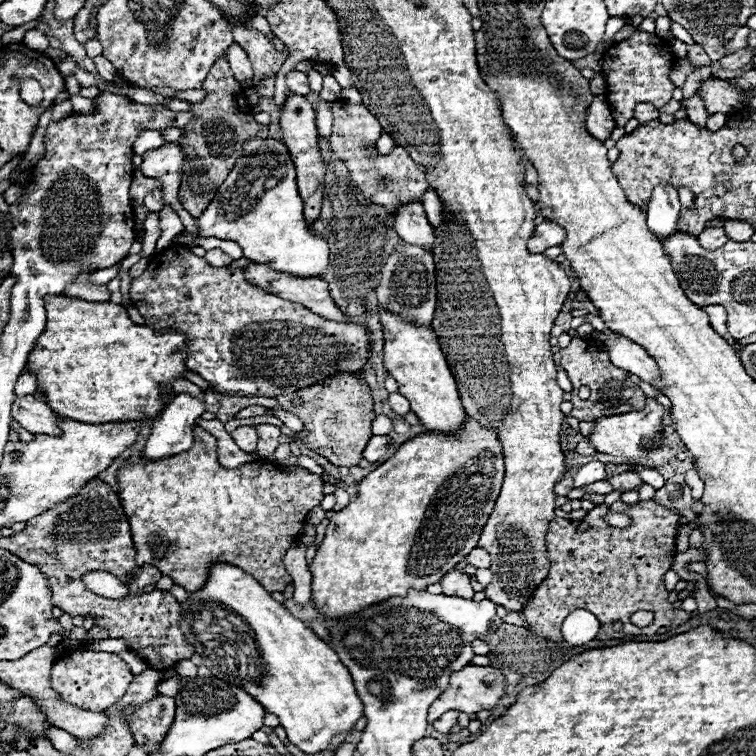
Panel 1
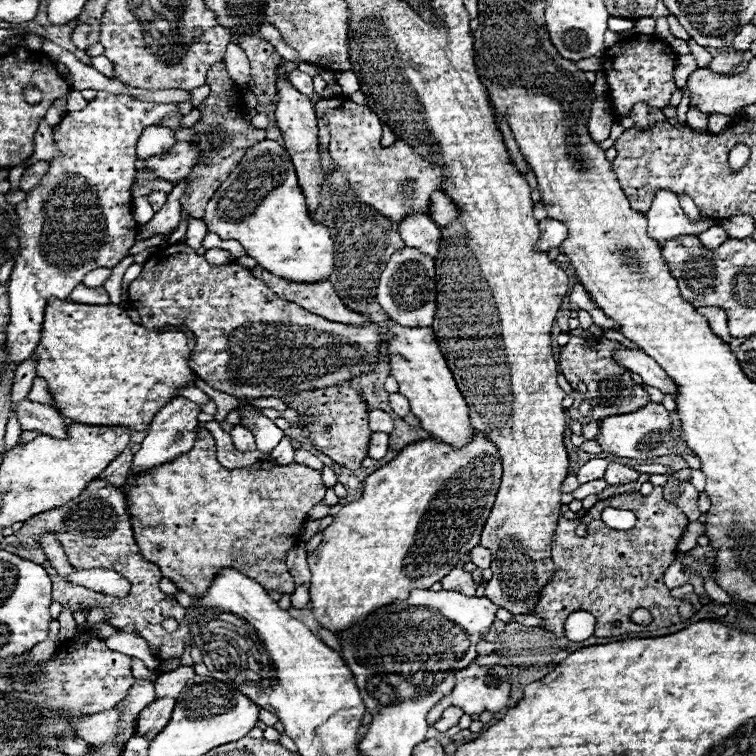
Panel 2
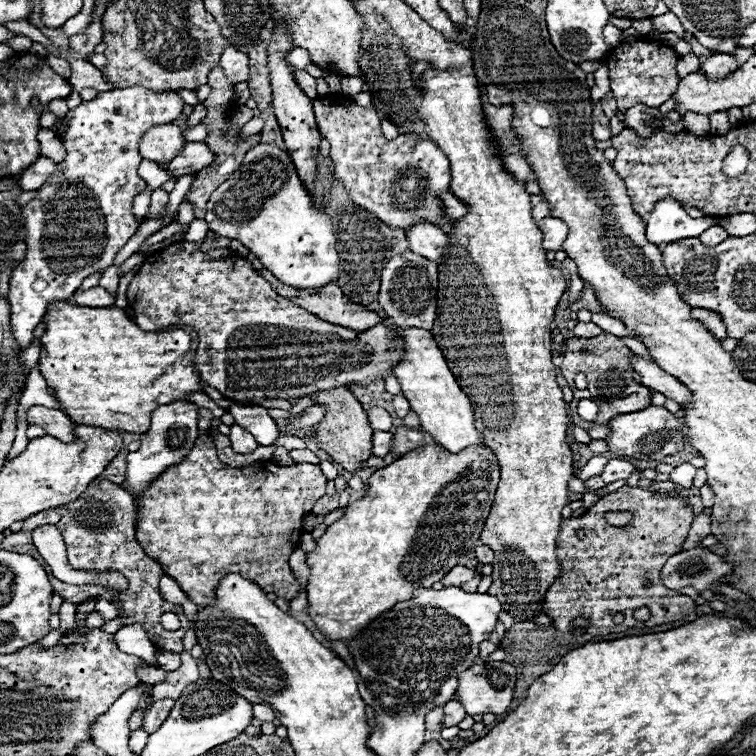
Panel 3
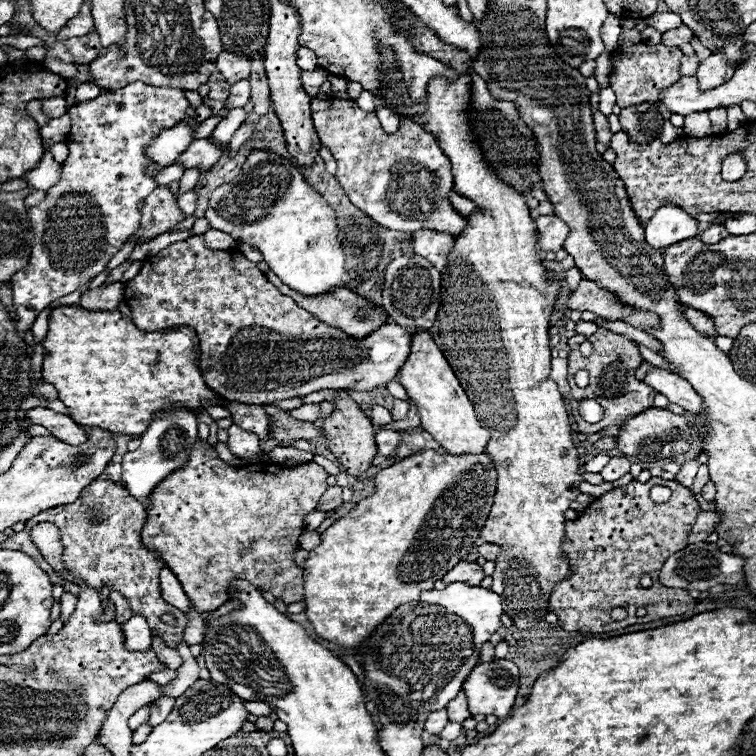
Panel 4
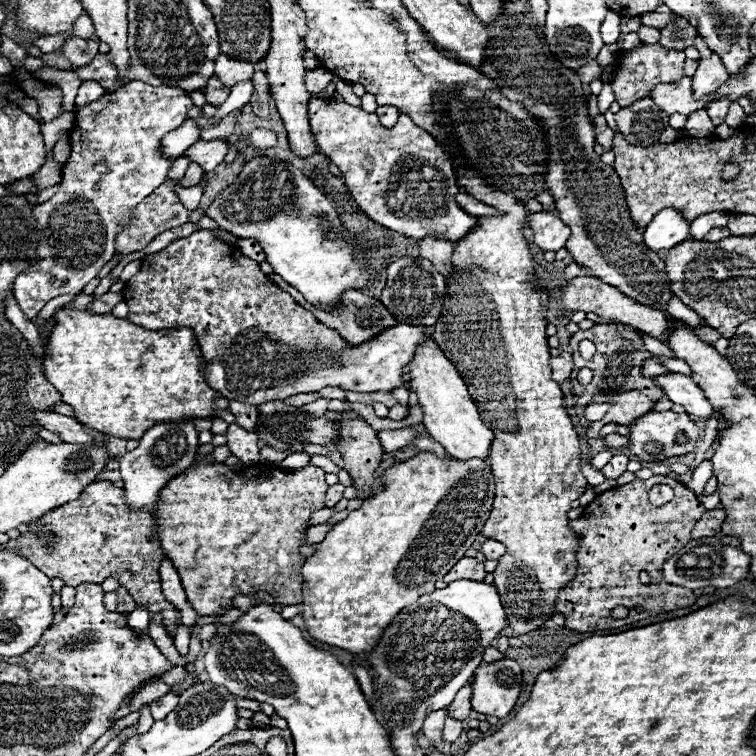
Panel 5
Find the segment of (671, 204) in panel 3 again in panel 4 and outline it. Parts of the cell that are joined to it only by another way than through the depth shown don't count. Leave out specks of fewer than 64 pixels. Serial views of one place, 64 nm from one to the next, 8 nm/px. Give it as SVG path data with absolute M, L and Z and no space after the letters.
M668 204L656 210L646 224L646 242L652 248L668 248L676 242L694 238L698 234L696 218L688 216L682 208Z

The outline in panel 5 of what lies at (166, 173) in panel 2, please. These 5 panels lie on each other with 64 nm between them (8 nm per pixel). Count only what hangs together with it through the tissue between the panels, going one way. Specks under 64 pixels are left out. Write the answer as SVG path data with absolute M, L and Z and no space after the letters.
M198 140L196 144L192 144L188 148L188 152L184 156L188 156L190 162L198 162L204 172L212 172L222 162L226 152L228 152L228 142L222 142L222 140L210 140L210 142Z

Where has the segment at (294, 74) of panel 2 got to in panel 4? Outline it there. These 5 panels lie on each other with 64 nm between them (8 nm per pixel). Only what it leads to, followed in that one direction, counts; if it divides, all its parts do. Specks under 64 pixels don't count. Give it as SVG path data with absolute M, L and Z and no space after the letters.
M322 68L318 70L304 70L302 72L302 84L304 84L304 90L310 94L310 96L316 96L320 92L320 86L328 80L328 72L324 72Z

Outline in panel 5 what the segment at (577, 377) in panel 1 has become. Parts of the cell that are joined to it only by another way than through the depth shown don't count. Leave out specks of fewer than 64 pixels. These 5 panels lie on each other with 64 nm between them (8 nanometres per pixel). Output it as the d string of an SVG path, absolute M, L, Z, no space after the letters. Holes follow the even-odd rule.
M610 322L610 324L594 324L590 330L580 330L570 338L570 346L574 350L574 370L572 370L572 386L574 386L574 396L584 398L586 402L614 402L614 406L604 414L602 420L590 422L586 418L580 418L582 426L586 428L586 436L588 438L598 438L600 430L604 424L608 422L616 422L616 424L624 424L630 426L632 422L636 422L640 416L644 416L644 412L650 412L654 408L654 404L664 396L664 390L652 380L642 376L642 366L648 358L652 358L652 354L644 348L642 342L642 332L622 324L622 322ZM580 340L592 340L596 344L596 354L592 360L582 360L582 356L578 354L578 342ZM582 368L590 368L594 372L594 378L590 384L582 386L576 380L576 374Z

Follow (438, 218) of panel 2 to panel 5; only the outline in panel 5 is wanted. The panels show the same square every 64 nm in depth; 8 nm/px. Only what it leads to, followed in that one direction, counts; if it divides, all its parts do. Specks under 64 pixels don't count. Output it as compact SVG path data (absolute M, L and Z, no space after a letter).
M460 192L460 196L456 196L456 200L458 200L458 204L460 204L468 214L472 214L472 216L502 216L500 210L496 210L494 206L488 206L488 204L480 202L480 200L476 200L476 198L470 196L470 194L462 194L462 192Z

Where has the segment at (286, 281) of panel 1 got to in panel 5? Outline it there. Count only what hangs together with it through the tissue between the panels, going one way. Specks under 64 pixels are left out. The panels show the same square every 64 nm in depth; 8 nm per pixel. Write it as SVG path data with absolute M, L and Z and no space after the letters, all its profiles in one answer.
M270 272L268 278L270 278L276 286L280 286L284 292L288 292L298 304L302 304L306 310L310 310L322 324L326 324L328 328L334 328L336 332L340 332L340 336L342 336L348 344L352 344L352 346L364 344L364 342L372 340L374 336L378 336L380 332L384 332L384 330L388 330L388 328L392 328L392 326L398 324L398 322L390 316L390 312L380 304L380 300L370 298L370 296L366 296L366 294L362 294L362 292L348 292L348 296L344 296L344 308L340 308L338 314L330 314L330 312L324 312L324 310L312 308L312 304L308 304L308 302L300 296L300 292L296 292L290 284L286 284L284 280L280 280L280 276L276 276L274 272Z

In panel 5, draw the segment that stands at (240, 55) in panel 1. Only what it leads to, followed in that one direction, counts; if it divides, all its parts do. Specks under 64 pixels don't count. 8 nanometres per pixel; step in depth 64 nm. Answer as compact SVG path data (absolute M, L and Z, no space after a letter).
M218 56L214 64L216 64L214 74L228 88L232 88L234 84L238 84L242 80L250 80L254 76L254 66L252 64L240 64L238 60L228 60L228 56Z

